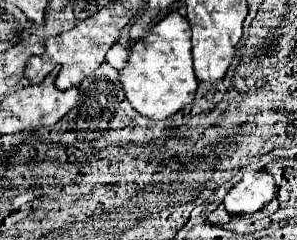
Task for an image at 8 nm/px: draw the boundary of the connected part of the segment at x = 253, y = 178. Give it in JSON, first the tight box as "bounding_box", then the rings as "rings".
{"bounding_box":[223,171,275,215],"rings":[[[247,171],[223,199],[227,213],[247,215],[263,209],[275,195],[275,181],[267,171]]]}

